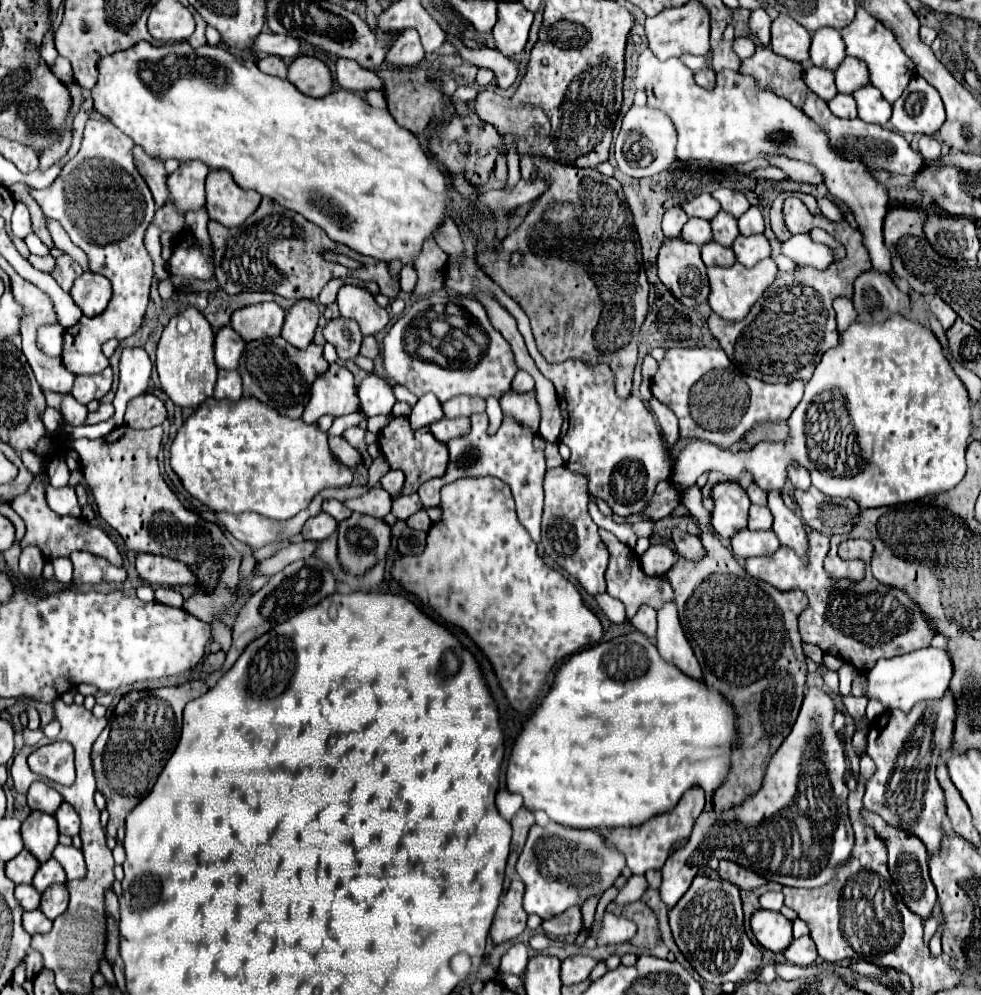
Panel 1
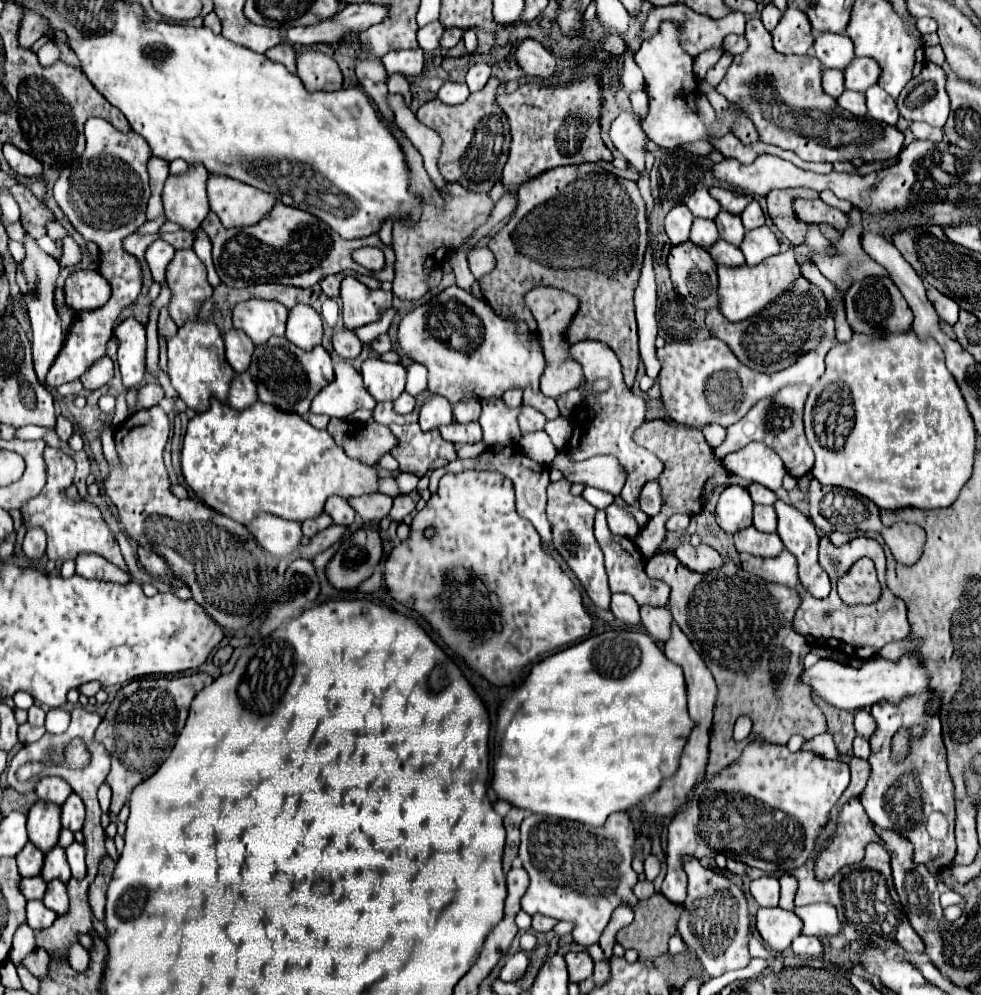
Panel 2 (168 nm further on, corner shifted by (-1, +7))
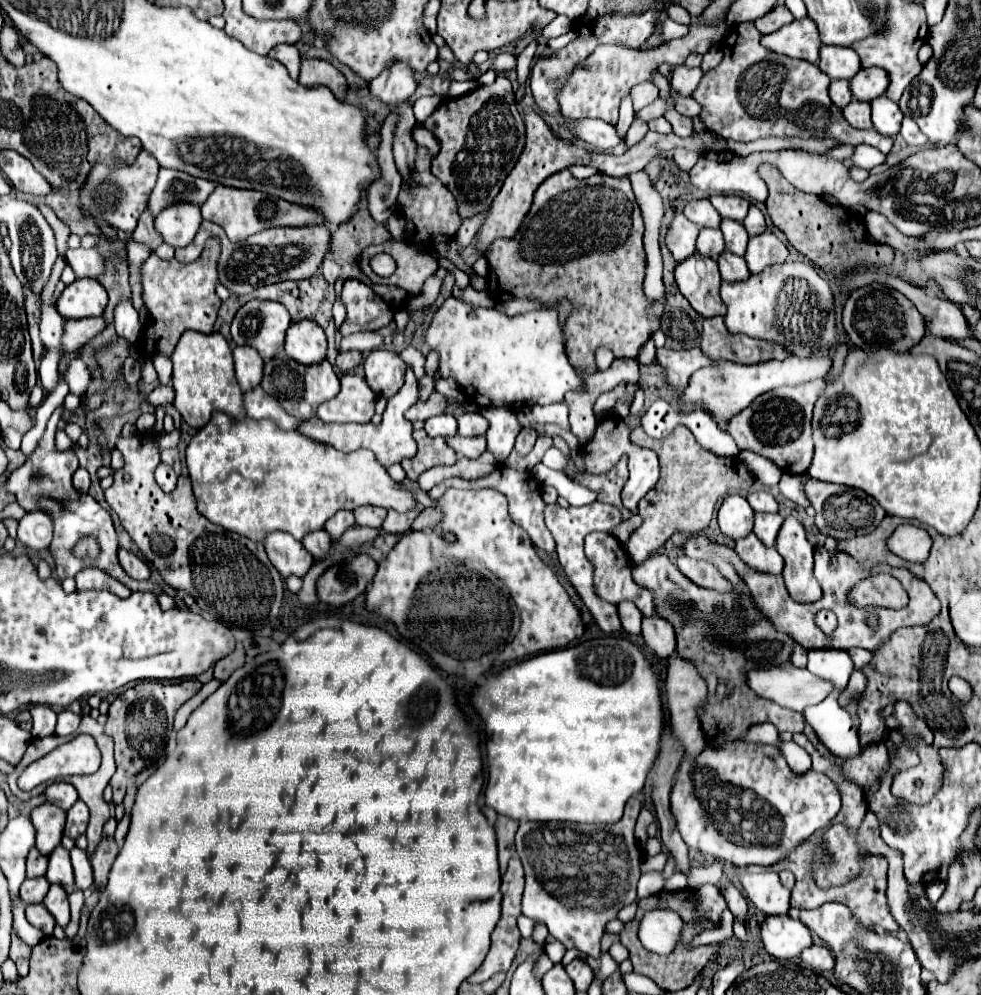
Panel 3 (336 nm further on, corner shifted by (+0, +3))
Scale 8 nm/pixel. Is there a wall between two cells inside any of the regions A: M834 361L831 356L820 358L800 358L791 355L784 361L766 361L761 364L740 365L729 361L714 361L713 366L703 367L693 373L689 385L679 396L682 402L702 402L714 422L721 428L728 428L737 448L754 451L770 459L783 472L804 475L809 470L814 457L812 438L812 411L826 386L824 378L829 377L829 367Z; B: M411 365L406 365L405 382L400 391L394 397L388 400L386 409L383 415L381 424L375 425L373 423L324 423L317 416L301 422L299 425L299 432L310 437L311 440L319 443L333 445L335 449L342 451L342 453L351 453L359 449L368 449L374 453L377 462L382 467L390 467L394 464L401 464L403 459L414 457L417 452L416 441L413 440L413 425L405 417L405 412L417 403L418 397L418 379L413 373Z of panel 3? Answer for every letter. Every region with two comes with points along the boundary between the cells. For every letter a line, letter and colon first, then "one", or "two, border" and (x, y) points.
A: two, border (823, 378), (812, 378), (801, 383), (766, 390), (738, 412), (726, 424), (727, 426)
B: one

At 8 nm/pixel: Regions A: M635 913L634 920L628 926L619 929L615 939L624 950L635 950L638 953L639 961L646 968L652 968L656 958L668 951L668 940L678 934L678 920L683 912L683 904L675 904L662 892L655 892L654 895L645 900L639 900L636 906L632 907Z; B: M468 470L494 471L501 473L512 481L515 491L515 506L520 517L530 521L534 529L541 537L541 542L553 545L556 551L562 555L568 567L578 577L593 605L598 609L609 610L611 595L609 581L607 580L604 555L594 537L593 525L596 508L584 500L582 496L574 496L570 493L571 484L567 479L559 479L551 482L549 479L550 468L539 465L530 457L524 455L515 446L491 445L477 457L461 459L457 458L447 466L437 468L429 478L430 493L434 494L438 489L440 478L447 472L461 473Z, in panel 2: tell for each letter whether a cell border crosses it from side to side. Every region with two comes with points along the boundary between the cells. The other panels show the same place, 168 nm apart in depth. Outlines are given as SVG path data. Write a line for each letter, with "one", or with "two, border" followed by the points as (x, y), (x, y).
A: one
B: two, border (550, 481), (546, 488), (545, 512), (547, 521), (550, 524), (551, 543)

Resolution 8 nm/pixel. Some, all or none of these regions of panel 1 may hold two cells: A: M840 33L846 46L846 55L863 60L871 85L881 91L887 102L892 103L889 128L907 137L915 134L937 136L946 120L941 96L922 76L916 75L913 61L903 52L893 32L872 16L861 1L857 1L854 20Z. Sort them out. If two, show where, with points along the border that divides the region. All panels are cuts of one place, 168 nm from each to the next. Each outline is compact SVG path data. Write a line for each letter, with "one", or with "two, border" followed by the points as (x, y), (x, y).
A: two, border (915, 75), (908, 81), (897, 99), (892, 103)

